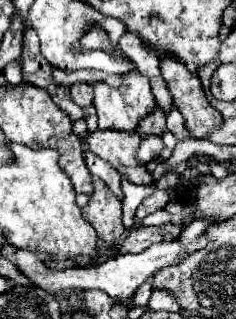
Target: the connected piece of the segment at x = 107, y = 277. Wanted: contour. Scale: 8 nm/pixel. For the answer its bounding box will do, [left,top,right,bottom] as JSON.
[16,237,208,299]

